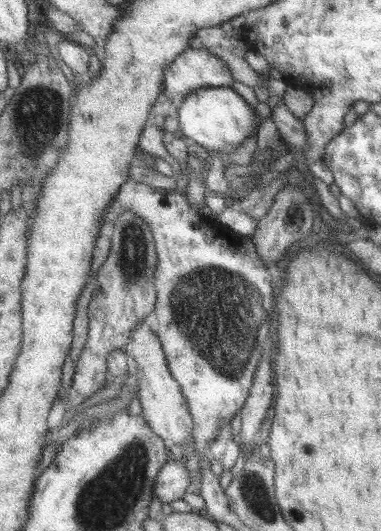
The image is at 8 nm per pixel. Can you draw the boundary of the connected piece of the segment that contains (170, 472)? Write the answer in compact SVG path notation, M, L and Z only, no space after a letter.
M181 458L165 462L158 471L155 483L152 485L153 496L161 503L169 503L182 499L188 491L190 477Z

